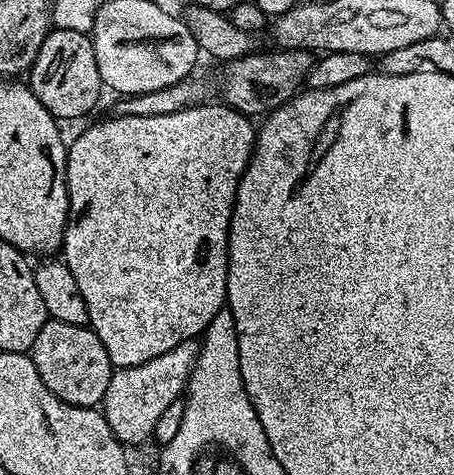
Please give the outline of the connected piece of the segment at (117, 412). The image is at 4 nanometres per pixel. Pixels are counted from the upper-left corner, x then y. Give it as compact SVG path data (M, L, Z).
M193 339L178 343L178 347L170 347L170 351L162 351L162 355L146 363L113 372L110 387L106 387L102 412L106 423L110 423L110 431L114 431L121 445L140 445L162 425L169 409L181 400L199 355L199 340Z

